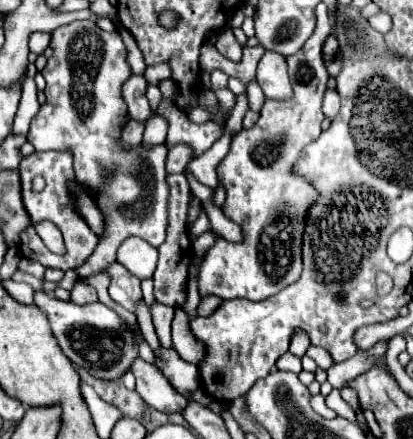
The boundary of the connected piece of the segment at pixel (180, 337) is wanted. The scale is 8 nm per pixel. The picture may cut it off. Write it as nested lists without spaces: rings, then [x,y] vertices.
[[[175,308],[174,321],[172,321],[172,343],[178,351],[178,355],[192,363],[192,365],[198,365],[204,361],[204,355],[206,355],[206,345],[202,341],[198,341],[194,337],[194,333],[190,331],[190,323],[188,316],[182,308]]]

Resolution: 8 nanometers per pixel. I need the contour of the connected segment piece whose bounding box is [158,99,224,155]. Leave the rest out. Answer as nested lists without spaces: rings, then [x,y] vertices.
[[[162,99],[158,105],[158,115],[168,121],[168,137],[166,147],[174,147],[178,143],[188,143],[194,147],[194,155],[204,153],[224,131],[224,127],[216,123],[196,125],[188,119],[188,113],[172,103],[170,99]]]

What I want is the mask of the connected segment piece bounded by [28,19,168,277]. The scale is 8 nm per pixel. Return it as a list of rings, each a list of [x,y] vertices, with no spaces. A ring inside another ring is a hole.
[[[74,21],[64,27],[58,27],[52,31],[52,57],[48,59],[46,67],[42,69],[42,75],[46,79],[46,103],[40,105],[40,111],[32,119],[28,141],[34,145],[36,151],[72,151],[74,155],[74,167],[76,167],[76,179],[80,179],[80,185],[92,183],[92,187],[100,187],[104,191],[104,203],[108,203],[108,209],[112,211],[112,219],[106,219],[108,229],[106,229],[106,239],[102,239],[88,257],[88,261],[74,271],[78,277],[90,277],[96,273],[102,273],[108,269],[108,265],[114,263],[116,259],[116,249],[118,245],[128,237],[136,235],[144,239],[146,243],[160,247],[166,239],[166,225],[168,225],[168,185],[164,183],[166,171],[166,147],[152,147],[152,149],[136,149],[136,151],[122,151],[122,147],[116,143],[120,139],[120,115],[126,115],[126,103],[120,95],[120,87],[124,81],[132,75],[130,67],[126,63],[126,47],[122,43],[122,37],[118,31],[106,33],[102,31],[94,21]]]

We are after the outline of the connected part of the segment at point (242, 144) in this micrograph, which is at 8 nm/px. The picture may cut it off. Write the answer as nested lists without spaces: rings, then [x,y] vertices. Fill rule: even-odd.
[[[318,3],[318,7],[316,7],[316,17],[318,17],[318,23],[316,23],[316,31],[314,31],[314,35],[304,43],[304,47],[302,47],[298,53],[286,57],[288,75],[290,75],[290,83],[292,83],[292,89],[294,89],[294,99],[292,99],[290,103],[266,101],[264,107],[262,107],[262,111],[260,111],[260,119],[258,119],[258,123],[256,123],[252,129],[242,129],[240,133],[236,133],[236,135],[232,137],[230,151],[228,151],[228,155],[224,157],[224,161],[218,165],[218,179],[220,179],[220,181],[224,183],[224,187],[226,187],[226,201],[224,201],[222,211],[224,211],[224,215],[226,215],[228,219],[232,219],[234,223],[238,223],[238,225],[242,227],[242,235],[244,235],[244,239],[242,239],[242,243],[230,243],[230,241],[226,241],[222,235],[218,235],[218,233],[214,231],[214,235],[216,235],[216,243],[208,249],[208,253],[204,255],[204,261],[200,263],[200,273],[198,273],[198,293],[200,293],[200,297],[216,295],[216,297],[220,297],[220,299],[236,299],[236,297],[242,297],[242,299],[250,299],[250,301],[264,301],[264,299],[268,299],[268,297],[280,293],[284,287],[292,285],[292,283],[300,277],[300,271],[302,271],[300,243],[302,243],[302,233],[304,233],[304,215],[306,215],[308,207],[318,199],[318,195],[316,195],[316,191],[312,191],[312,187],[308,187],[308,183],[304,183],[304,179],[300,179],[300,177],[296,177],[296,175],[290,173],[290,165],[298,159],[302,147],[306,147],[308,143],[312,143],[312,141],[320,135],[320,131],[322,131],[320,125],[322,125],[324,115],[322,115],[322,109],[320,109],[320,107],[322,107],[322,97],[324,97],[324,91],[326,91],[326,83],[328,83],[328,73],[326,73],[324,61],[322,61],[322,45],[324,45],[326,37],[330,35],[330,19],[328,19],[326,5],[324,5],[324,3]]]

